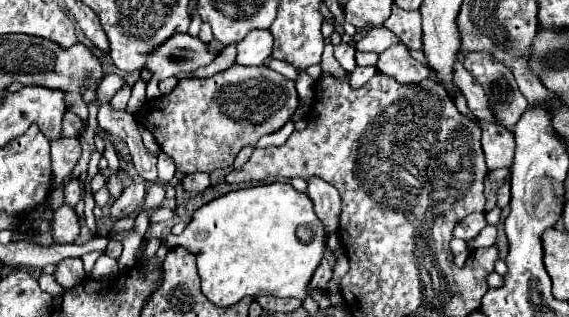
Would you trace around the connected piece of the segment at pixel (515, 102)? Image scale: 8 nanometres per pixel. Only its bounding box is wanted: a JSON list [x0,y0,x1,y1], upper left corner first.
[465,52,529,130]

